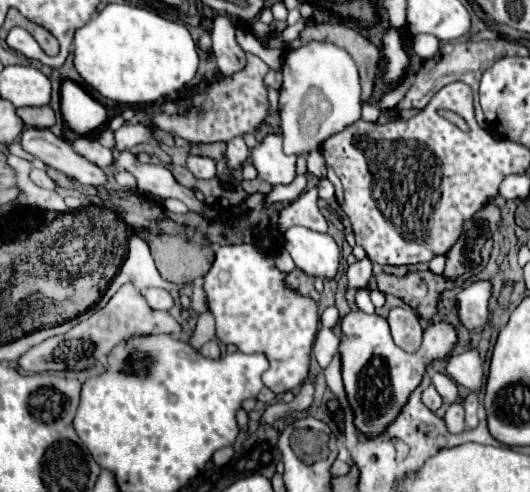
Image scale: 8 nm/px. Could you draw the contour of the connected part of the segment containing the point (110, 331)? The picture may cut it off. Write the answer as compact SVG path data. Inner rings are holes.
M124 284L104 308L96 310L90 318L76 324L72 330L60 336L52 336L38 346L30 348L24 356L18 358L18 366L24 372L48 372L48 370L70 370L80 372L94 366L98 354L108 356L114 346L118 346L124 340L136 338L136 336L150 336L150 334L178 334L180 324L168 314L160 310L152 310L144 296L136 292L132 284Z

